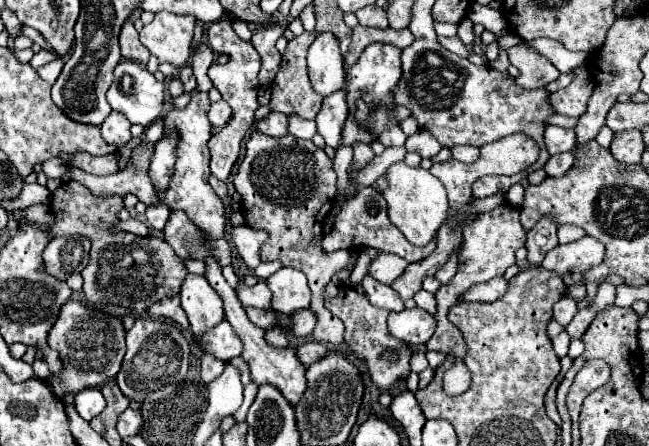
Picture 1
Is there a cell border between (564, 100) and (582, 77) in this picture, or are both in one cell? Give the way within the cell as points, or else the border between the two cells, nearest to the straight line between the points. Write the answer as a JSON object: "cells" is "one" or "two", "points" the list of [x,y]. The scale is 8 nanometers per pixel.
{"cells":"one","points":[[575,90]]}

